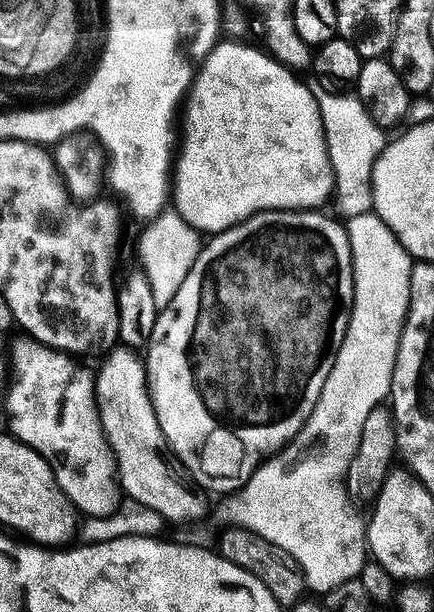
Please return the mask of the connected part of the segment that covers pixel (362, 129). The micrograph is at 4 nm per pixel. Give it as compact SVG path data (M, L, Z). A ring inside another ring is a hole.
M314 79L310 81L309 87L315 96L315 101L319 103L327 153L335 175L334 203L339 203L344 217L370 212L373 208L371 203L373 166L383 152L384 129L380 128L377 122L373 122L373 118L369 118L358 96L342 92L327 92L325 86L321 86L321 82Z

